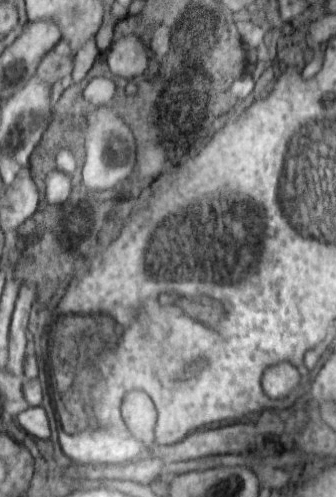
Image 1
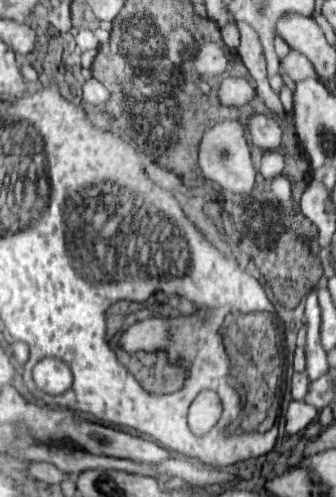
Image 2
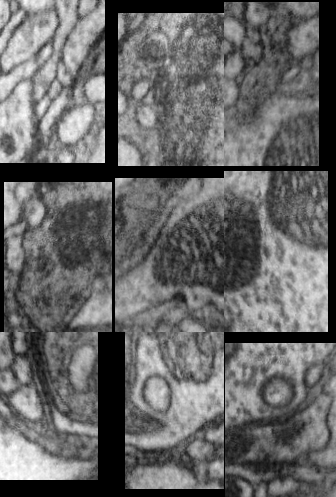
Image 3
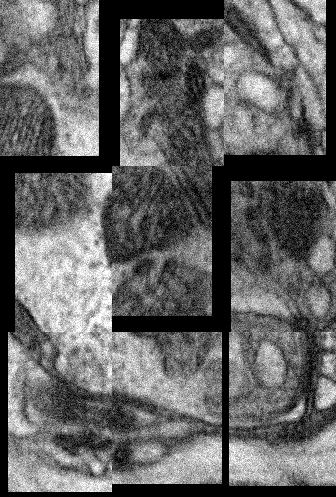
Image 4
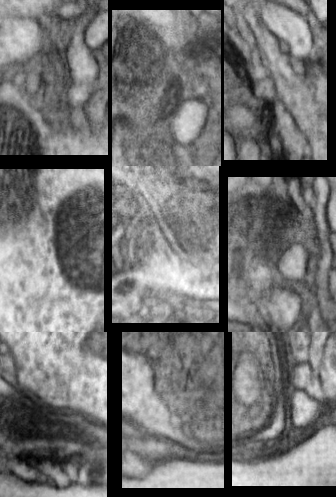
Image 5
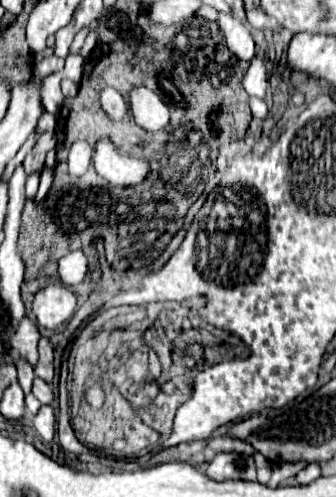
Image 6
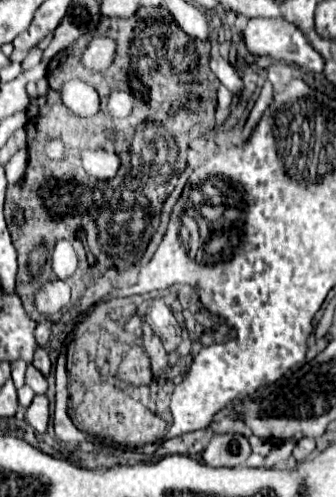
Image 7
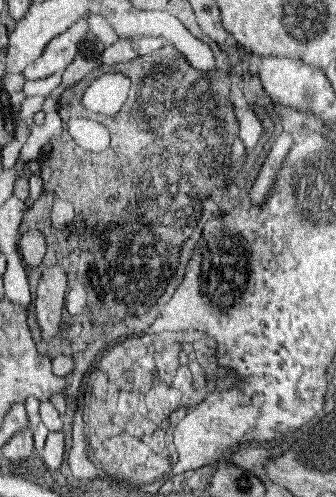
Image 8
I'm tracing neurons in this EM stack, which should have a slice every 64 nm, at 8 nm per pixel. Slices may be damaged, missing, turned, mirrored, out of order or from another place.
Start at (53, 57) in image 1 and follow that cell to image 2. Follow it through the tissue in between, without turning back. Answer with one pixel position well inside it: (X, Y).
(297, 67)

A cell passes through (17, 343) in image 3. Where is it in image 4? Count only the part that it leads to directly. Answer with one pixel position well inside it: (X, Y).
(327, 332)

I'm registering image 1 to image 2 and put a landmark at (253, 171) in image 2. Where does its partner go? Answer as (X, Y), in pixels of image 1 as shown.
(84, 169)

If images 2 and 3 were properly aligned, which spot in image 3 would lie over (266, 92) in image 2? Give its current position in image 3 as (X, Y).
(66, 90)

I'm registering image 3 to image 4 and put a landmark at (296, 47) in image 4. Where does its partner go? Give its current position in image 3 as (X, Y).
(46, 85)

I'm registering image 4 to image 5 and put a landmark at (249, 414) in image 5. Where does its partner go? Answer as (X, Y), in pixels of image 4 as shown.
(271, 397)

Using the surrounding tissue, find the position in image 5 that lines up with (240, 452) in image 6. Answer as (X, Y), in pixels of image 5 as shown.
(94, 456)

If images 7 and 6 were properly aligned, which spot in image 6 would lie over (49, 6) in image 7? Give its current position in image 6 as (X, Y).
(89, 4)

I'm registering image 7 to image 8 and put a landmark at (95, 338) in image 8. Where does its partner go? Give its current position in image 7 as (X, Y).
(85, 301)

